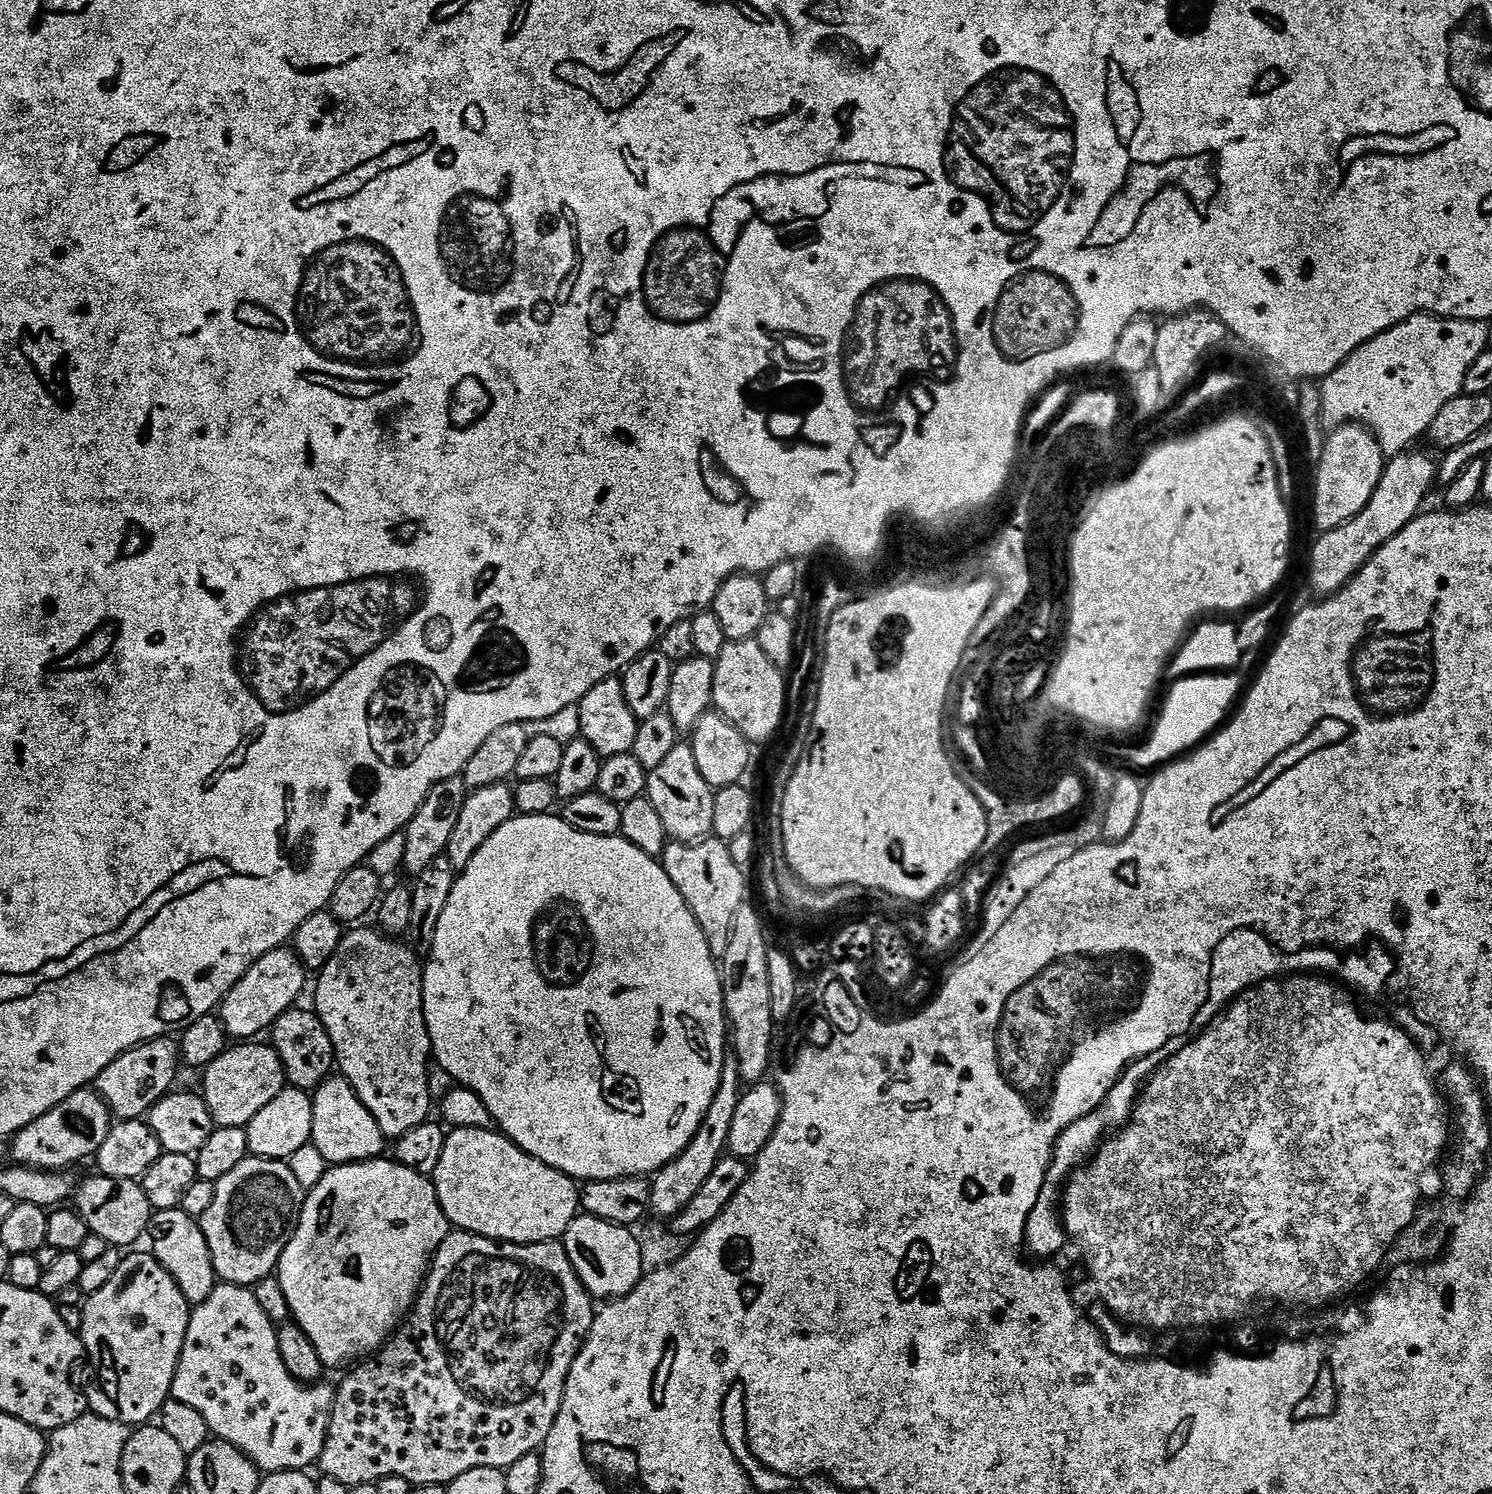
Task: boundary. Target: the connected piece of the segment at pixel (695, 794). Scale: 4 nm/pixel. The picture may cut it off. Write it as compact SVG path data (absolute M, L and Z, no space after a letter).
M688 742L677 743L674 750L662 761L658 767L648 773L647 798L654 802L654 810L662 817L662 826L666 826L666 834L673 840L682 844L695 844L698 840L711 837L714 826L714 789L702 778L702 770L698 770L698 762L694 762L692 745Z

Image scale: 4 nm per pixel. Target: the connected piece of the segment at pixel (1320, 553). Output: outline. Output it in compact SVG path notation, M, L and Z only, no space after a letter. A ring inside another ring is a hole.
M1416 451L1400 452L1391 457L1385 463L1382 478L1363 510L1330 533L1322 533L1313 539L1312 556L1308 556L1306 562L1313 568L1318 590L1324 588L1320 596L1338 588L1344 580L1351 582L1381 546L1390 542L1394 534L1398 534L1411 520L1421 515L1425 507L1424 499L1432 483L1438 480L1438 464L1426 453Z

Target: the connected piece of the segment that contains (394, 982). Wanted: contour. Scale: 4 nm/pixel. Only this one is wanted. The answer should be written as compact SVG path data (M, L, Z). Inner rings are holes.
M368 926L345 931L338 950L334 950L334 958L319 969L314 1011L322 1026L326 1026L326 1034L330 1034L339 1075L356 1091L366 1110L374 1114L384 1137L395 1138L423 1124L429 1119L428 1111L434 1108L428 1089L428 1065L433 1054L424 1017L422 964L416 961L417 953L407 943L386 936L375 927L364 927Z

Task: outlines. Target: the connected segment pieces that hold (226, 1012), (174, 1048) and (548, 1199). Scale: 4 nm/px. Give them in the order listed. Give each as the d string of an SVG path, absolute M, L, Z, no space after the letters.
M291 947L275 948L258 958L220 1003L218 1015L229 1037L236 1042L248 1042L259 1037L259 1032L267 1033L276 1019L297 1007L296 999L304 992L304 975L304 963Z
M159 1036L144 1044L128 1048L94 1081L94 1090L106 1102L108 1111L117 1121L139 1120L147 1117L159 1100L173 1091L176 1067L181 1067L180 1046L175 1039Z
M454 1128L448 1132L442 1159L434 1177L434 1194L449 1225L459 1231L485 1236L505 1244L547 1244L563 1237L570 1222L581 1211L577 1181L526 1154L513 1140L496 1130Z

